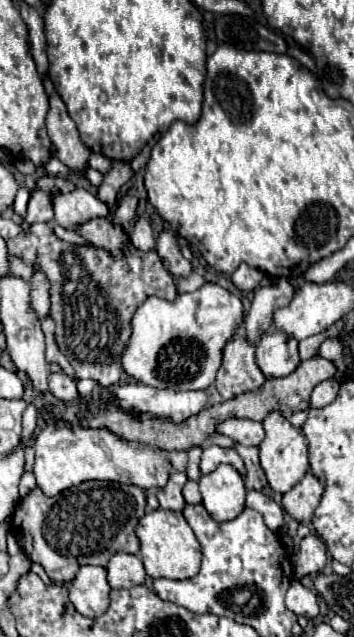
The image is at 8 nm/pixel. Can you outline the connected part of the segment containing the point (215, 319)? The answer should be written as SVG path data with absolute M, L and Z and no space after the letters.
M207 282L193 294L179 294L175 302L147 298L133 316L133 338L125 350L123 370L153 388L205 390L215 382L225 344L243 322L243 302L229 290Z

